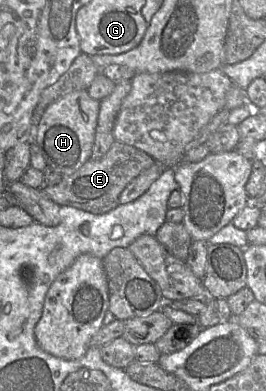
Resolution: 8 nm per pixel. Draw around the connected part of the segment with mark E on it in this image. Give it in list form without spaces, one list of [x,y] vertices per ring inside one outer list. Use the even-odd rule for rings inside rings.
[[[115,140],[101,158],[90,158],[73,174],[63,176],[58,184],[43,186],[41,190],[48,199],[60,206],[104,214],[119,205],[119,196],[130,181],[154,163],[155,160],[144,151]]]

